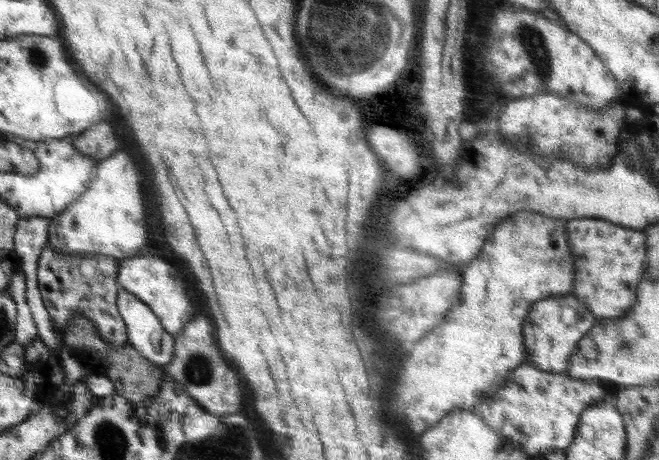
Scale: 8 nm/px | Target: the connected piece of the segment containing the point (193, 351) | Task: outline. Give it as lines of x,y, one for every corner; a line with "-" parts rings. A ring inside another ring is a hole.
196,318
188,322
175,334
174,360
163,367
163,373
170,375
178,385
184,387
187,395
195,400
196,405
214,415
234,416
242,406
244,386
238,374
230,368
224,359
218,341
215,339
215,328
208,318

